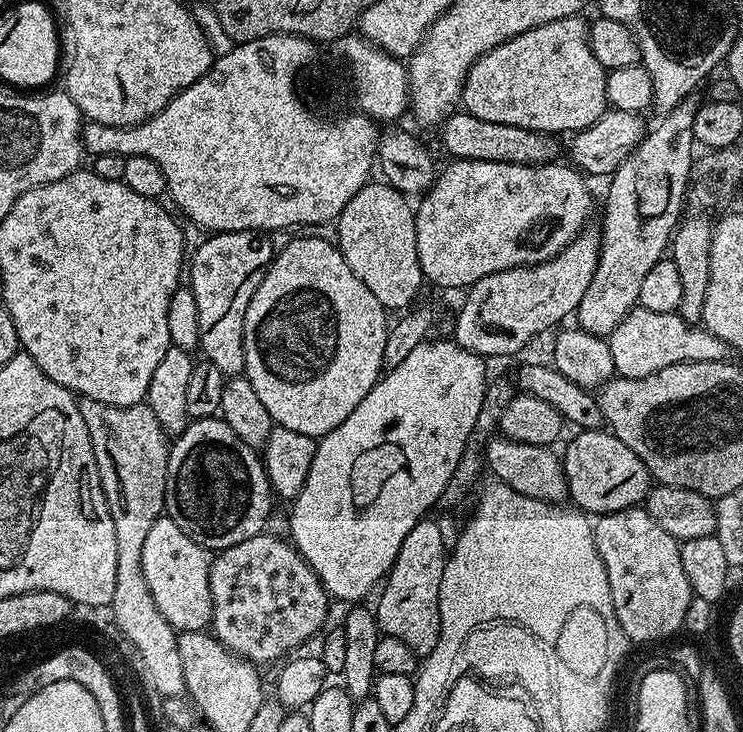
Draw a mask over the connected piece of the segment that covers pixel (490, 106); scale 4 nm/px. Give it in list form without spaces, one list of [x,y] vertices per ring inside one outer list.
[[[579,15],[568,16],[565,20],[531,28],[476,59],[464,80],[460,95],[463,111],[486,122],[553,134],[575,134],[598,122],[598,118],[609,107],[606,94],[608,77],[606,69],[596,61],[592,47],[588,44],[589,25],[583,24],[580,19]]]

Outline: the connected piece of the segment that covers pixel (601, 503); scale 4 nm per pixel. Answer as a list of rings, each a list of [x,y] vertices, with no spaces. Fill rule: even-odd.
[[[580,430],[576,434],[568,449],[562,452],[567,495],[577,504],[573,505],[588,514],[624,512],[637,507],[650,491],[650,477],[648,467],[636,457],[634,450],[608,430]]]

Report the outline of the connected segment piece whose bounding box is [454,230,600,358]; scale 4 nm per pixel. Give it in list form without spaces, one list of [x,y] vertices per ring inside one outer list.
[[[585,230],[577,236],[569,248],[563,248],[553,260],[544,264],[533,264],[527,268],[511,268],[498,274],[490,274],[467,289],[464,305],[456,316],[456,336],[454,342],[459,348],[473,352],[475,356],[512,356],[523,353],[524,348],[531,345],[539,332],[547,328],[555,329],[559,320],[564,320],[575,313],[582,302],[582,294],[586,294],[586,286],[590,286],[590,278],[594,278],[594,270],[600,257],[600,242],[597,233]]]

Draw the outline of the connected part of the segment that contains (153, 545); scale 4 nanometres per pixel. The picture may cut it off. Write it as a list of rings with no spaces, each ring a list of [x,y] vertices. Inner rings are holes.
[[[167,514],[156,520],[154,526],[150,526],[146,542],[142,542],[140,570],[154,606],[177,633],[198,632],[209,627],[212,618],[211,569],[209,549],[182,534],[182,530],[178,530],[176,523]]]

